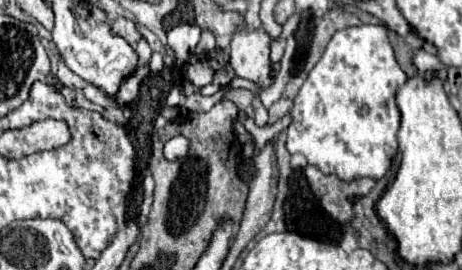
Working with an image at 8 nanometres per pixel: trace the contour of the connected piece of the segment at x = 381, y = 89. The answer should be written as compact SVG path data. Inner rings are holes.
M359 25L337 31L293 101L289 113L291 123L287 127L289 153L305 155L309 165L315 165L325 175L337 175L347 183L363 177L373 181L383 179L391 167L393 155L397 153L397 129L401 115L397 113L393 93L405 83L405 79L407 75L395 61L393 47L383 25Z

